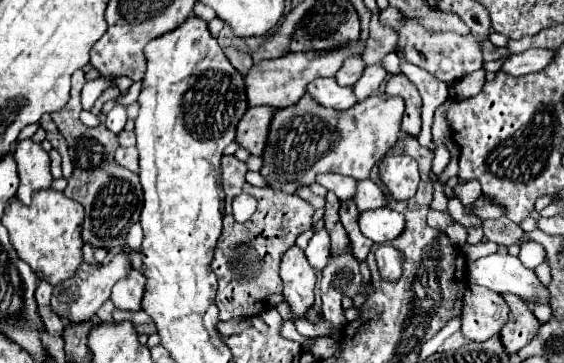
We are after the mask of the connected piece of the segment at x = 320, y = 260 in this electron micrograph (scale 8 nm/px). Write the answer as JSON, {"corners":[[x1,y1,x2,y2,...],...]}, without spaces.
{"corners":[[322,227,322,229,318,229,314,233,314,237,310,239,304,253,306,253,310,265,314,267,316,273,326,267,328,257,330,257,330,233,326,231,326,227]]}

